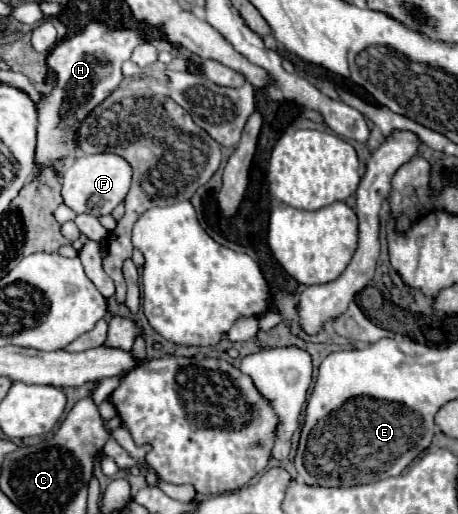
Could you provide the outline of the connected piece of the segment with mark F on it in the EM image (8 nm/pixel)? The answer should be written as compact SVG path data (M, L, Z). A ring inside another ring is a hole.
M96 153L78 157L70 167L66 167L62 177L62 197L64 203L76 213L106 215L122 203L130 191L132 167L130 163L116 153Z

